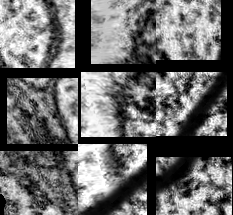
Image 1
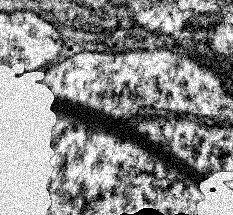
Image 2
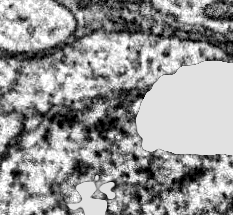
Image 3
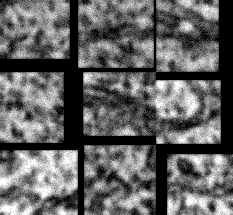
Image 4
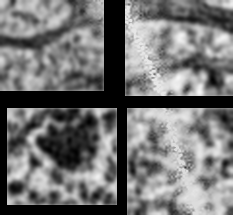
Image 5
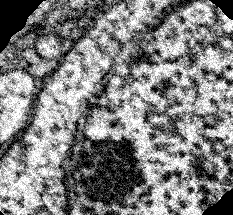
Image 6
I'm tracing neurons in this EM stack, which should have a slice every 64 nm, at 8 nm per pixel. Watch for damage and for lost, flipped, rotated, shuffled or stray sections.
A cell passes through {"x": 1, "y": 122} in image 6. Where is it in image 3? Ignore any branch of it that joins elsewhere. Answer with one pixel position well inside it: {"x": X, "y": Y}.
{"x": 34, "y": 24}

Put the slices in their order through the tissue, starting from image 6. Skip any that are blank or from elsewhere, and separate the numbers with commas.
6, 5, 1, 3, 2, 4

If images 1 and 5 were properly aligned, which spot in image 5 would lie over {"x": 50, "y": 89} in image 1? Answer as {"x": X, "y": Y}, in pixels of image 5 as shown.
{"x": 73, "y": 22}

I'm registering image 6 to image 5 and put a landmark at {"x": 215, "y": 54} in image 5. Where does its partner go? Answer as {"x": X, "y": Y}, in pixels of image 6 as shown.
{"x": 154, "y": 15}

